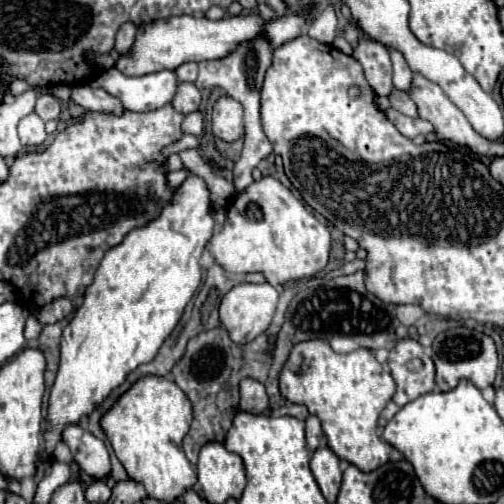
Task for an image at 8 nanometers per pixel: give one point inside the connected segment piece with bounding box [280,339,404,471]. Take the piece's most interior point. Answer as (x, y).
(347, 393)

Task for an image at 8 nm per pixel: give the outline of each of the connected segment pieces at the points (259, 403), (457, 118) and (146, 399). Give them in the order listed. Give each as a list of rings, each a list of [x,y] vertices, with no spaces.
[[[254,379],[240,381],[240,409],[254,415],[268,411],[268,395],[260,381]]]
[[[414,73],[412,77],[412,87],[408,89],[408,95],[414,99],[414,103],[418,105],[418,113],[420,113],[420,119],[426,119],[434,125],[436,129],[436,135],[438,139],[442,141],[452,141],[456,145],[464,145],[464,147],[470,147],[472,151],[476,151],[478,155],[488,155],[488,157],[498,157],[500,155],[500,143],[492,143],[488,139],[484,139],[482,135],[478,135],[472,125],[468,123],[468,119],[462,115],[462,111],[444,95],[444,91],[428,81],[426,77],[422,77],[420,73]]]
[[[146,375],[140,377],[120,399],[104,413],[100,425],[128,471],[130,479],[140,481],[146,493],[160,501],[172,501],[182,497],[186,489],[196,483],[196,469],[188,463],[182,447],[182,439],[188,433],[192,421],[192,405],[184,391],[168,377]]]

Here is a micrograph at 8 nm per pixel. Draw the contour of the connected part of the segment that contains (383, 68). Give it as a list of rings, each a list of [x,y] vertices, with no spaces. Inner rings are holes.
[[[370,37],[358,41],[358,47],[352,53],[364,67],[366,81],[372,85],[376,95],[390,95],[392,85],[392,61],[386,47]]]

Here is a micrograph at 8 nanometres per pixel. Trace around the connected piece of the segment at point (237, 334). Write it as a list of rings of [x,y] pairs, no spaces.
[[[240,283],[232,287],[220,303],[220,323],[228,329],[234,343],[250,343],[264,333],[274,317],[278,305],[278,291],[270,283]]]

